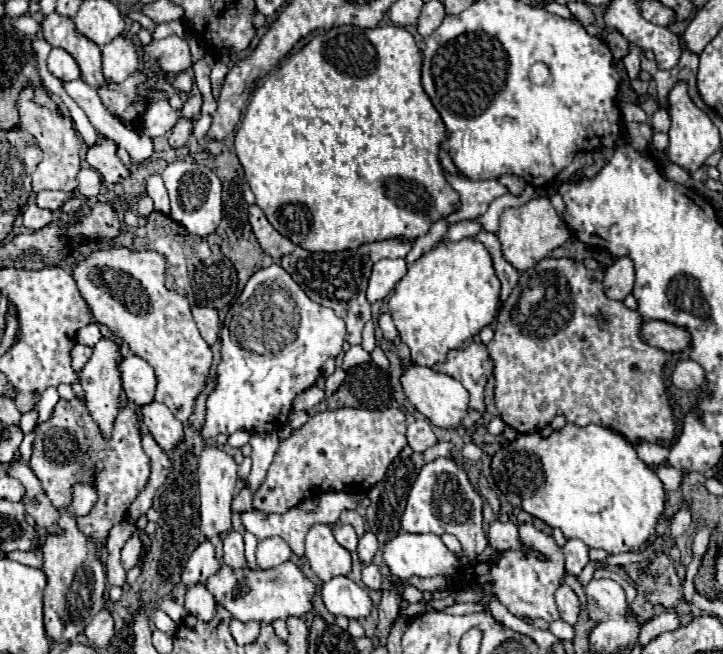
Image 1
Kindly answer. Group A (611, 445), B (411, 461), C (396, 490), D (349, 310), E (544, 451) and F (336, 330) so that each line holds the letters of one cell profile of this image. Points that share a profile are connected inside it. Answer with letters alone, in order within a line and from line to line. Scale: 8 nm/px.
A E
B C
D
F

